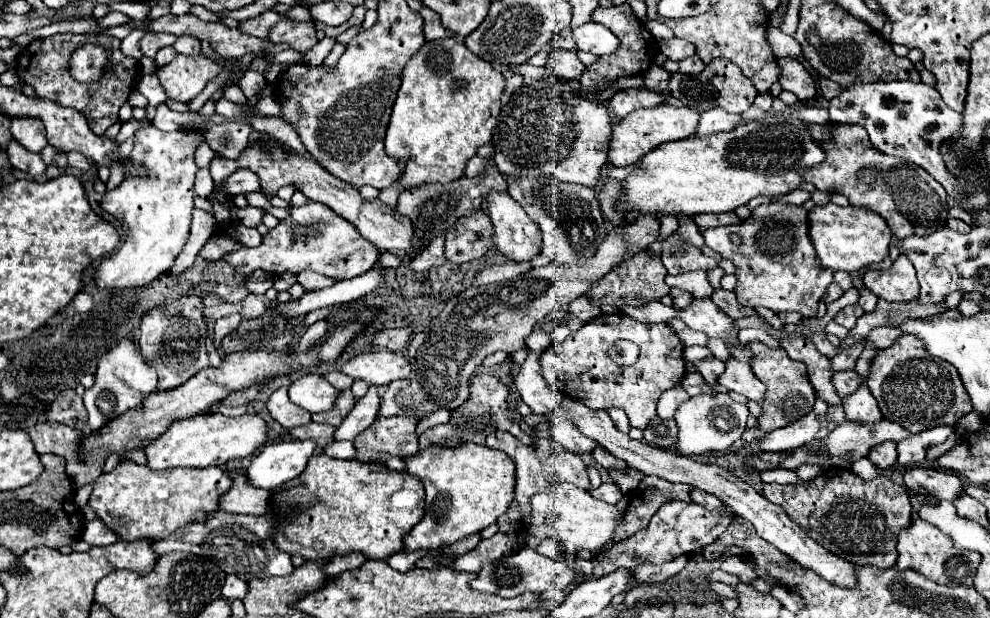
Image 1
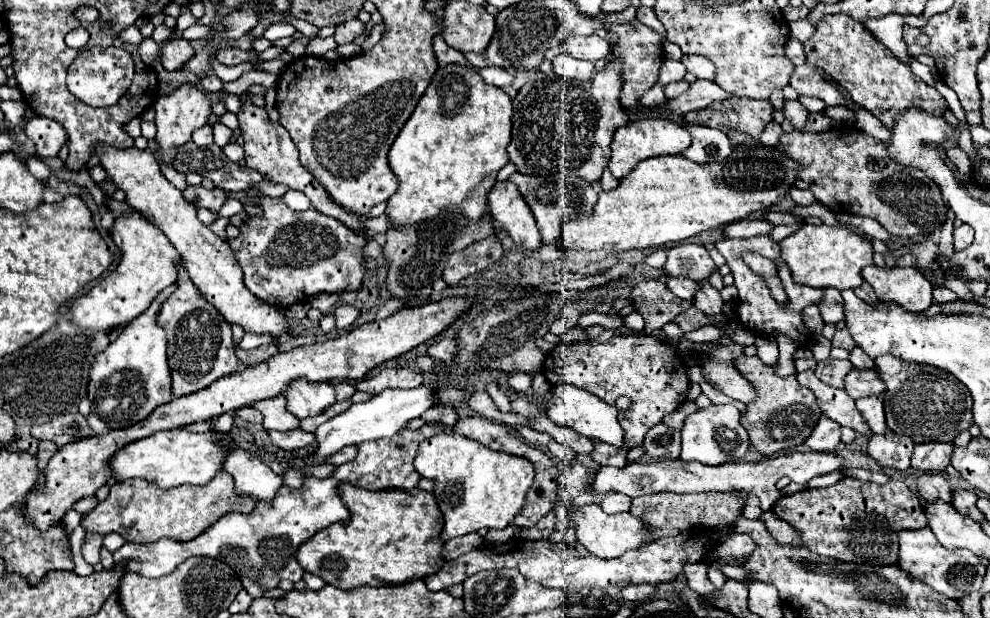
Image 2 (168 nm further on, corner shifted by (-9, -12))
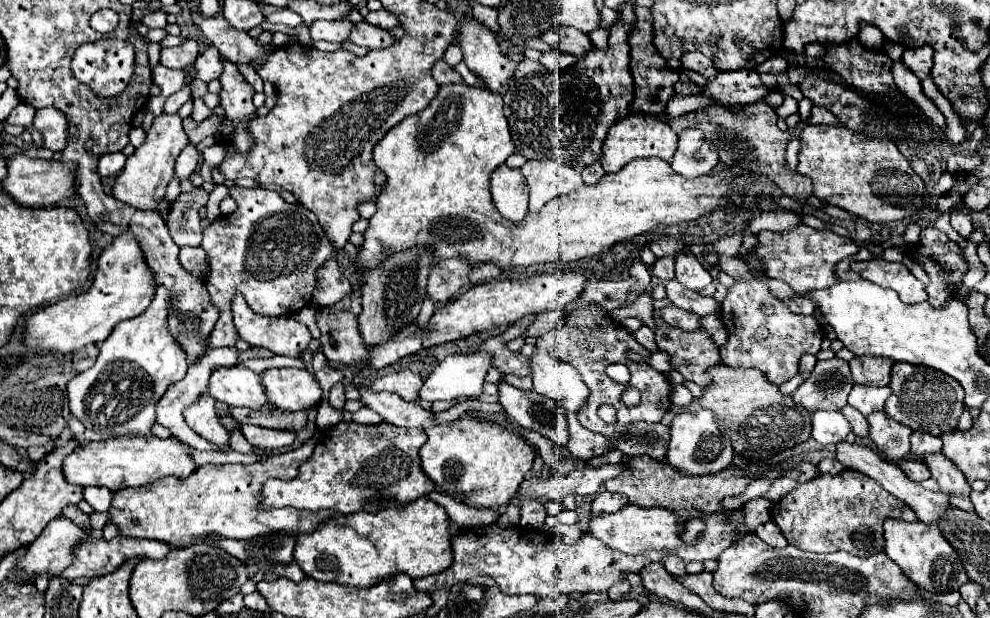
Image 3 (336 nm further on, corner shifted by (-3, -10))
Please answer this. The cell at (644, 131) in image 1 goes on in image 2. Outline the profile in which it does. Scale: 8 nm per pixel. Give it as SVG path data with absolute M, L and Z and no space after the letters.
M641 118L641 120L633 120L627 126L619 128L613 136L611 142L611 160L609 160L609 170L615 178L623 178L627 176L637 162L645 160L645 158L653 158L653 156L663 156L663 154L681 154L687 146L691 144L691 136L689 132L667 118Z

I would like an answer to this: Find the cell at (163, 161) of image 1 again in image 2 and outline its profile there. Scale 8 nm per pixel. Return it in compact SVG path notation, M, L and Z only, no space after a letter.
M141 212L117 218L111 230L111 238L121 252L117 268L109 276L105 276L103 282L91 288L87 296L73 300L73 304L69 306L71 322L83 330L111 332L113 328L129 324L151 306L151 302L161 290L165 290L177 280L175 264L181 262L179 252L167 240L167 236Z

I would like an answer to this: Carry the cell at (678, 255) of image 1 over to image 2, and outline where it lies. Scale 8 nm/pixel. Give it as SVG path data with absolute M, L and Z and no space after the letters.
M679 244L667 250L665 272L671 276L687 276L695 282L709 278L713 270L713 260L705 246L701 244Z

